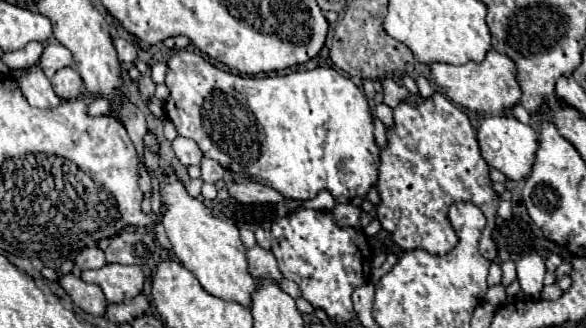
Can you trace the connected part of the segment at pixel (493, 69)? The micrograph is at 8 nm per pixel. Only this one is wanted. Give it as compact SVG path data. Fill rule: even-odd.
M489 50L483 62L469 62L463 66L453 64L431 64L429 66L433 80L437 86L443 88L443 92L459 106L475 110L475 112L487 112L487 114L499 114L505 110L511 110L515 104L521 102L521 86L517 80L517 66L509 56L501 56L497 50Z

